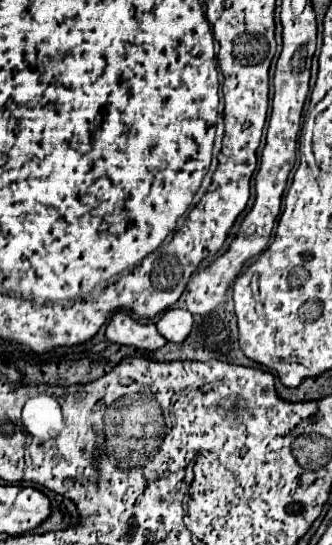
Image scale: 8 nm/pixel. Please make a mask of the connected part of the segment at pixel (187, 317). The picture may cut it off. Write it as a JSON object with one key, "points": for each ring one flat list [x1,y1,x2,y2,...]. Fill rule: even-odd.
{"points":[[168,308,158,318,156,328,168,342,182,342,192,330,192,314,186,308]]}

